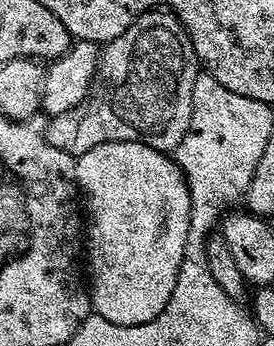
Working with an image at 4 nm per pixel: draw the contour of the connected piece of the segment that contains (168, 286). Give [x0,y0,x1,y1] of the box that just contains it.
[76,142,190,326]

